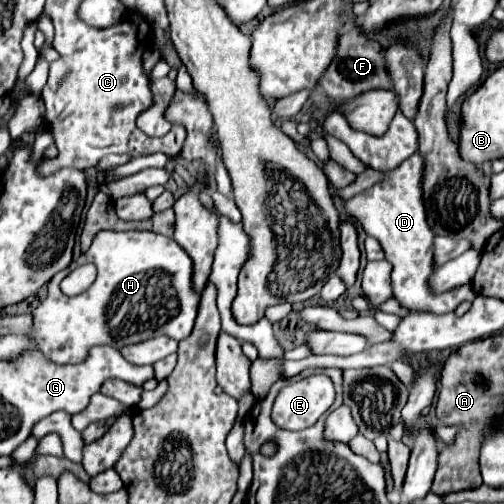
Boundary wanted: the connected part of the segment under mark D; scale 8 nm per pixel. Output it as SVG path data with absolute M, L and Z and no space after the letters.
M409 157L401 167L387 171L387 179L367 189L365 193L345 201L345 209L363 225L367 235L379 239L385 251L385 259L393 265L391 287L393 297L407 311L431 311L437 315L451 313L467 297L475 297L471 285L455 287L443 293L431 289L431 275L435 271L433 261L433 237L427 223L427 213L423 207L423 157Z

